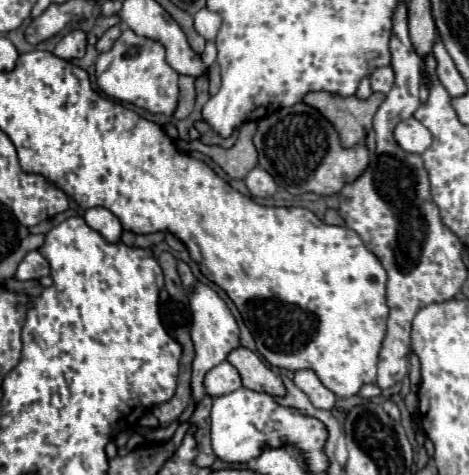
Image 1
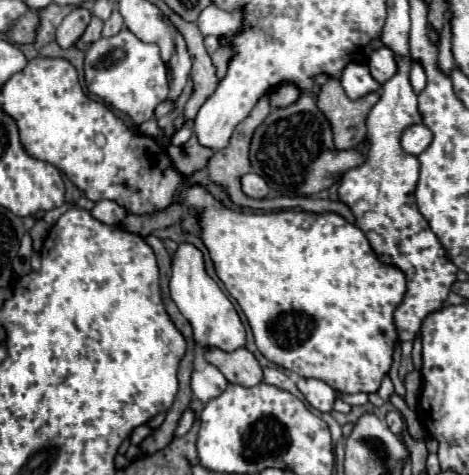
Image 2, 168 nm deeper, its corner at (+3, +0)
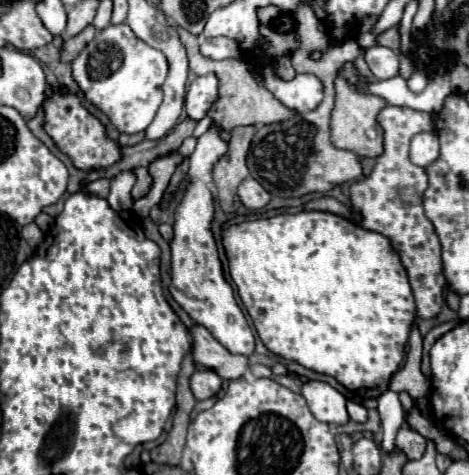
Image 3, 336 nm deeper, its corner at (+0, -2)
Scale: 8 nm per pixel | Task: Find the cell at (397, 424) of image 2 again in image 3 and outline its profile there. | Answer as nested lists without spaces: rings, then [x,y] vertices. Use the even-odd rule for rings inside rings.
[[[402,427],[396,437],[396,447],[400,451],[404,451],[408,455],[408,459],[420,459],[426,449],[426,439],[420,433],[416,433],[408,427]]]

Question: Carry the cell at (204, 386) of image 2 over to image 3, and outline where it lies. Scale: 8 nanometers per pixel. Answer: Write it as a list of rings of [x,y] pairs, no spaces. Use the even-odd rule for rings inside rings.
[[[194,371],[190,377],[190,389],[196,399],[208,399],[220,391],[222,379],[212,371]]]

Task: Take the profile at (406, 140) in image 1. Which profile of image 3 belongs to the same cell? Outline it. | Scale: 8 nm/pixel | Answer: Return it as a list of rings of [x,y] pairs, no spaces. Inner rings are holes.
[[[418,133],[412,137],[410,143],[410,161],[420,165],[420,167],[428,167],[430,163],[434,163],[438,159],[438,137],[436,133]]]

